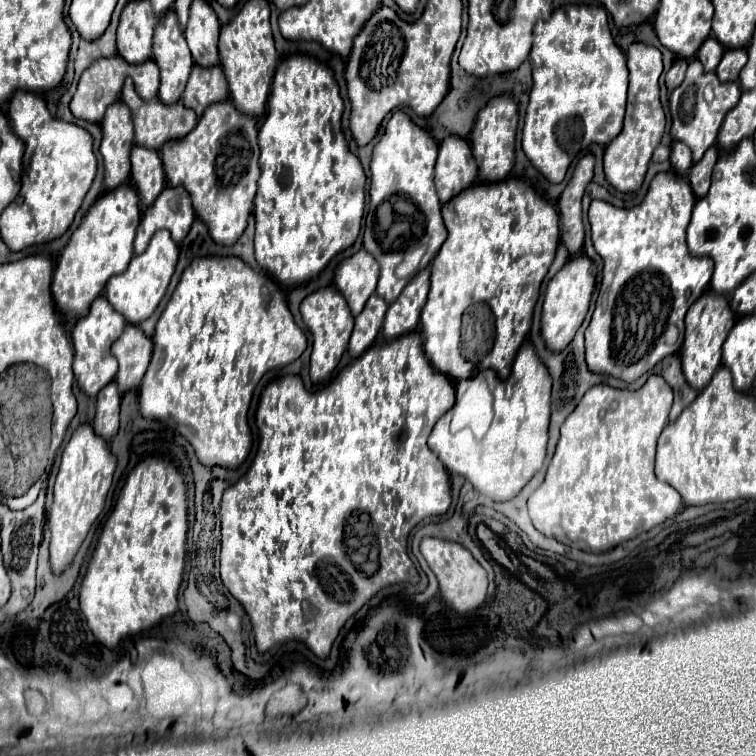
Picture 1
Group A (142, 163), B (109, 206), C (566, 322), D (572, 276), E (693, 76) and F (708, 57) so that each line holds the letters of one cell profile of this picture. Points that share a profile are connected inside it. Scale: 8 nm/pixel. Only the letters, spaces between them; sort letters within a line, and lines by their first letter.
A
B
C D
E
F

